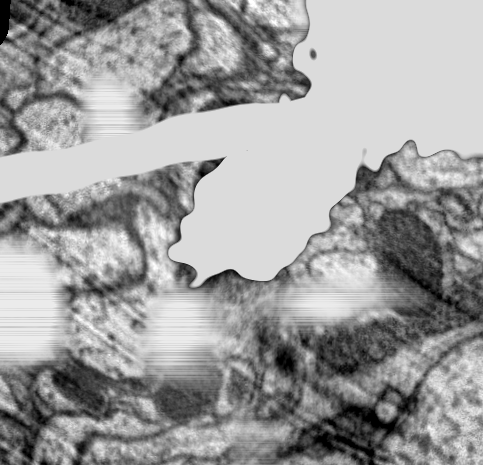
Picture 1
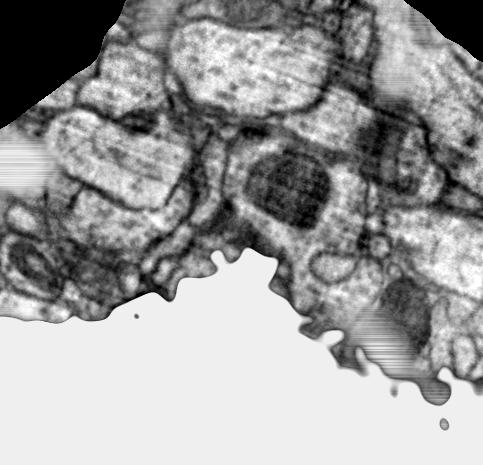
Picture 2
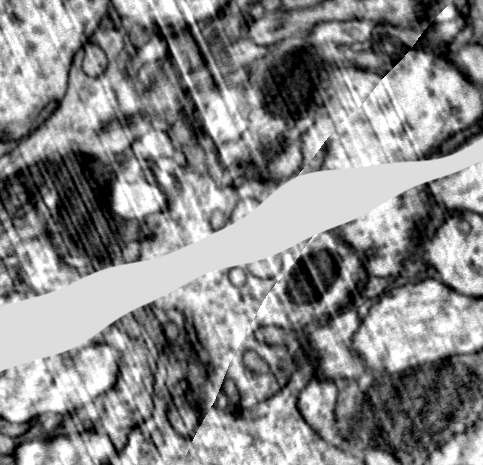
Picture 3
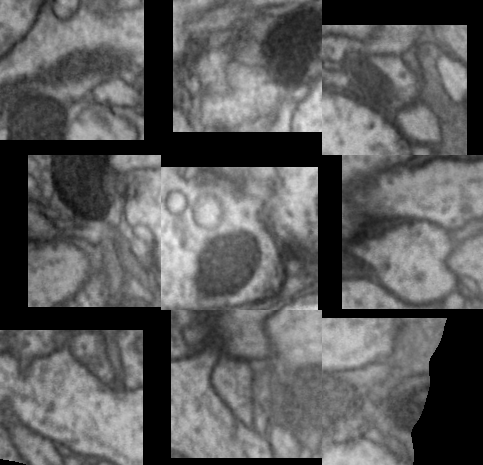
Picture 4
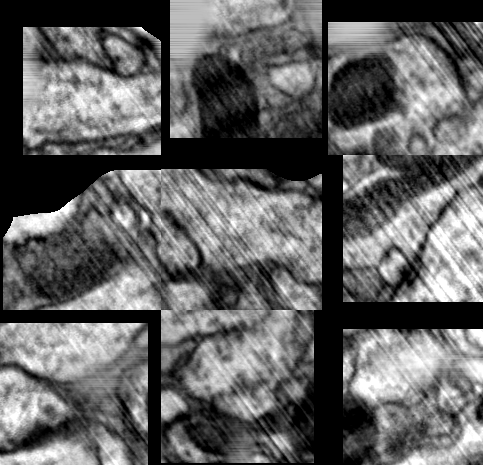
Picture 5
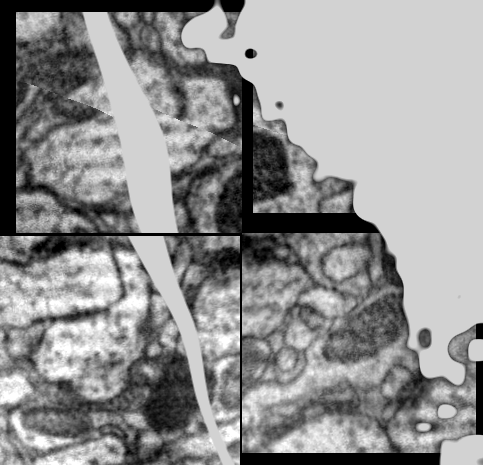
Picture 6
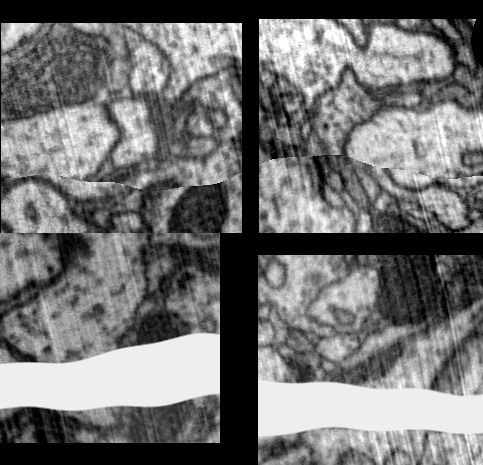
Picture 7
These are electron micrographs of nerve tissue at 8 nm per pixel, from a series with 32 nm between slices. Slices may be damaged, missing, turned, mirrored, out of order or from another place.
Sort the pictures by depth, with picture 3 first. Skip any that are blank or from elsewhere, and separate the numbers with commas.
3, 7, 4, 1, 5, 6, 2

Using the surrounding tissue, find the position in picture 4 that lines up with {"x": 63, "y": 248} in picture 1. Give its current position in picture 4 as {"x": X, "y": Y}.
{"x": 420, "y": 200}

